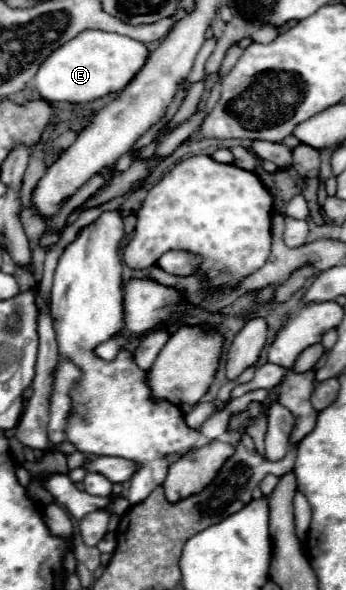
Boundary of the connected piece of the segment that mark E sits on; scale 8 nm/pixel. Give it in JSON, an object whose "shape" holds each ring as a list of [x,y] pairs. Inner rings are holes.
{"shape":[[[83,31],[75,39],[55,49],[35,75],[35,87],[45,101],[67,101],[67,103],[89,103],[109,93],[121,91],[135,73],[147,61],[147,47],[119,33],[107,31]]]}

